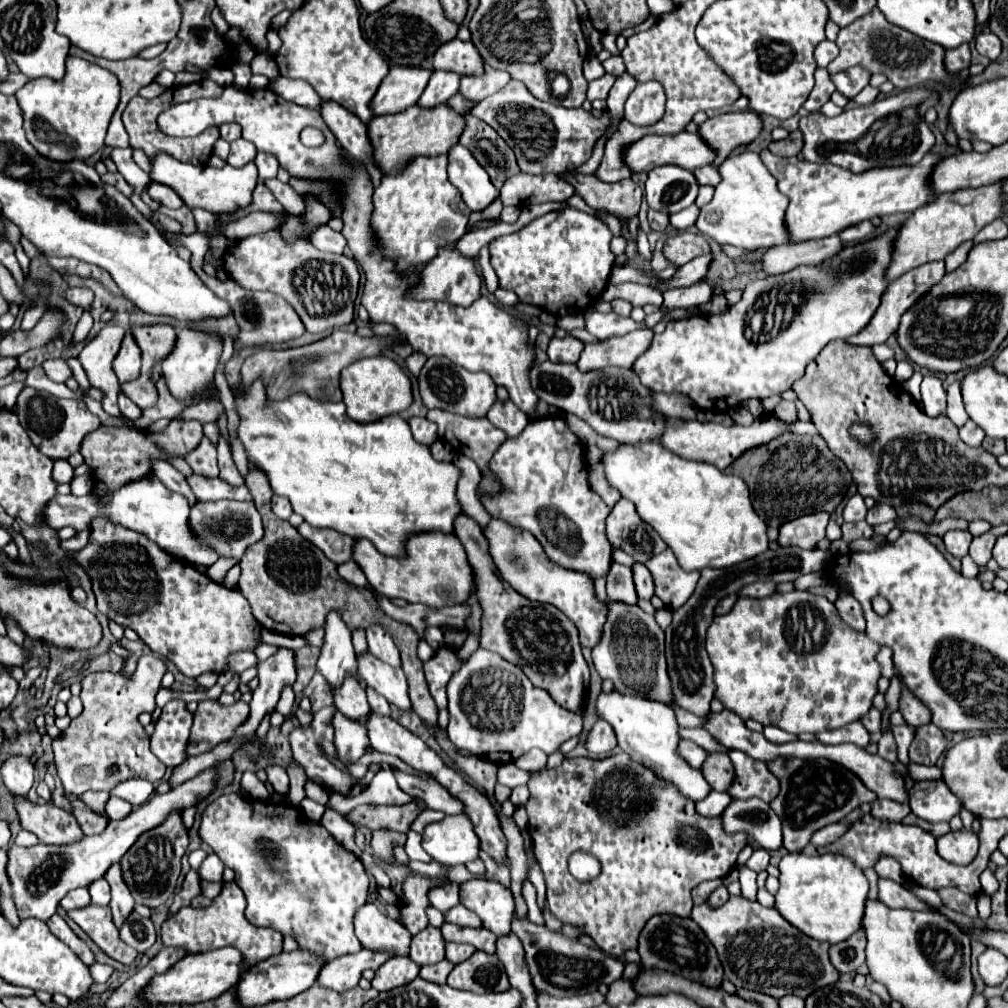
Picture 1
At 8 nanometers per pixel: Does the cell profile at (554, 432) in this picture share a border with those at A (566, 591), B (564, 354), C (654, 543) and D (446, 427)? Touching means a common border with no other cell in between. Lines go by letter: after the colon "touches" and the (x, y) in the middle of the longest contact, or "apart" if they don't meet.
A: touches (543, 547)
B: apart
C: touches (605, 529)
D: touches (491, 473)

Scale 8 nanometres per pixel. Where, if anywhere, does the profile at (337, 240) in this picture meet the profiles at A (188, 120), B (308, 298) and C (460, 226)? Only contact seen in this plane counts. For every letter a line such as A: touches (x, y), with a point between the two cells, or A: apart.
A: touches (344, 237)
B: touches (321, 249)
C: apart

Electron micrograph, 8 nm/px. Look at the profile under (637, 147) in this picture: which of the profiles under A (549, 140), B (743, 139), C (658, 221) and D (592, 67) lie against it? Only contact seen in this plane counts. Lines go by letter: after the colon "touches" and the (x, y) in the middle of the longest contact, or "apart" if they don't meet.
A: apart
B: touches (708, 145)
C: apart
D: apart

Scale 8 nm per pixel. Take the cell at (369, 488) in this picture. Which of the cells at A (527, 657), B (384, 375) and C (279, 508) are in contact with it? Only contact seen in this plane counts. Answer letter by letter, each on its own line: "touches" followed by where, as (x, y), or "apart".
A: touches (454, 520)
B: touches (364, 422)
C: touches (287, 498)

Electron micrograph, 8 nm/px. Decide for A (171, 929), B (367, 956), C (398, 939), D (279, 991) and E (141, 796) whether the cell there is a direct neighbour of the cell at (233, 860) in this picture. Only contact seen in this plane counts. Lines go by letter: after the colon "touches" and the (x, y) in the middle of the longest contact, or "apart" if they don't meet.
A: touches (259, 925)
B: touches (345, 954)
C: touches (353, 925)
D: touches (313, 953)
E: apart

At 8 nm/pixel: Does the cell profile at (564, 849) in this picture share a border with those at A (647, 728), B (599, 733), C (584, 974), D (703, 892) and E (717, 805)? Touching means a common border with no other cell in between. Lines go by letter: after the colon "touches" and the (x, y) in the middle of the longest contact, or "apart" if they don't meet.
A: touches (659, 778)
B: touches (598, 756)
C: touches (607, 953)
D: touches (698, 885)
E: touches (702, 814)

